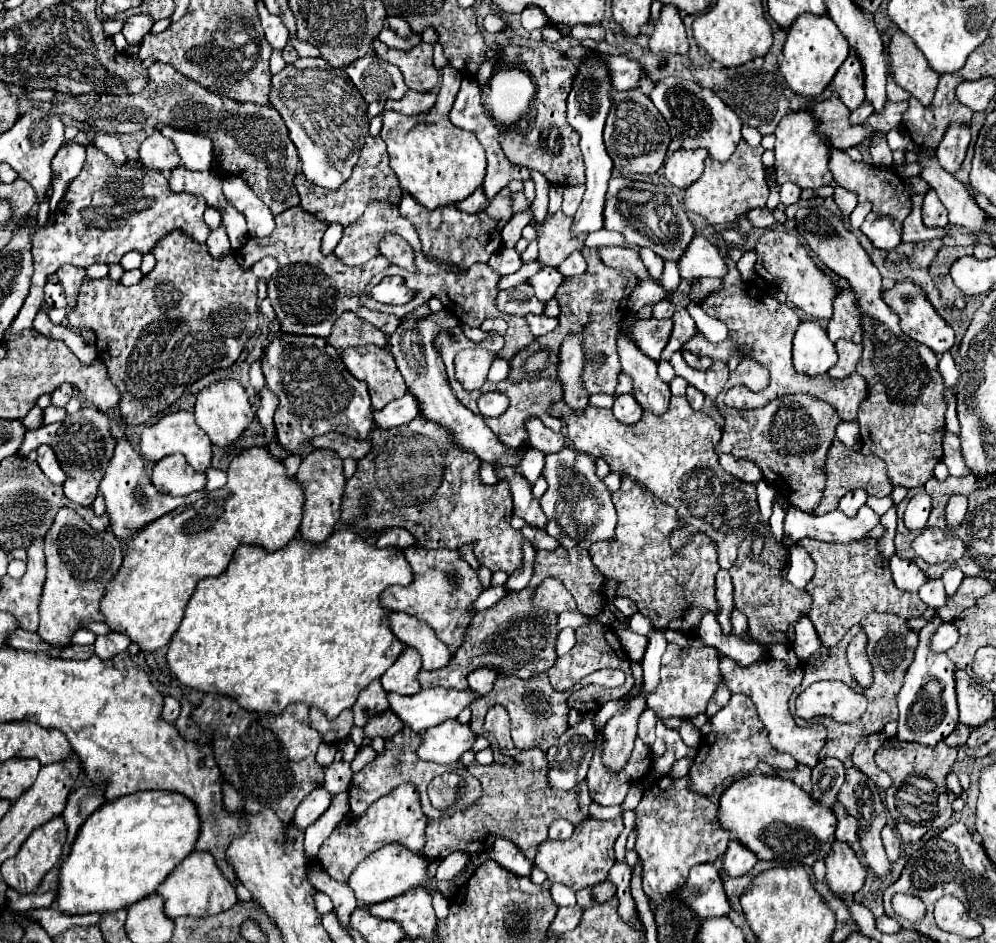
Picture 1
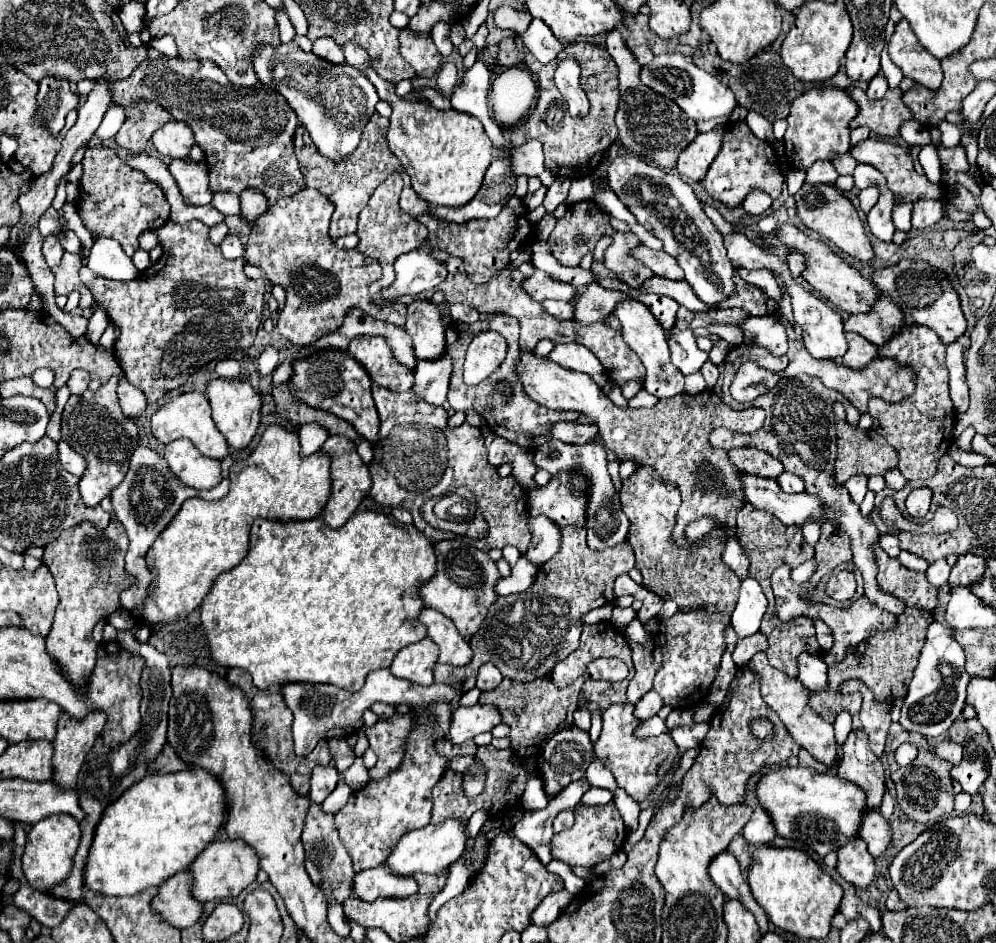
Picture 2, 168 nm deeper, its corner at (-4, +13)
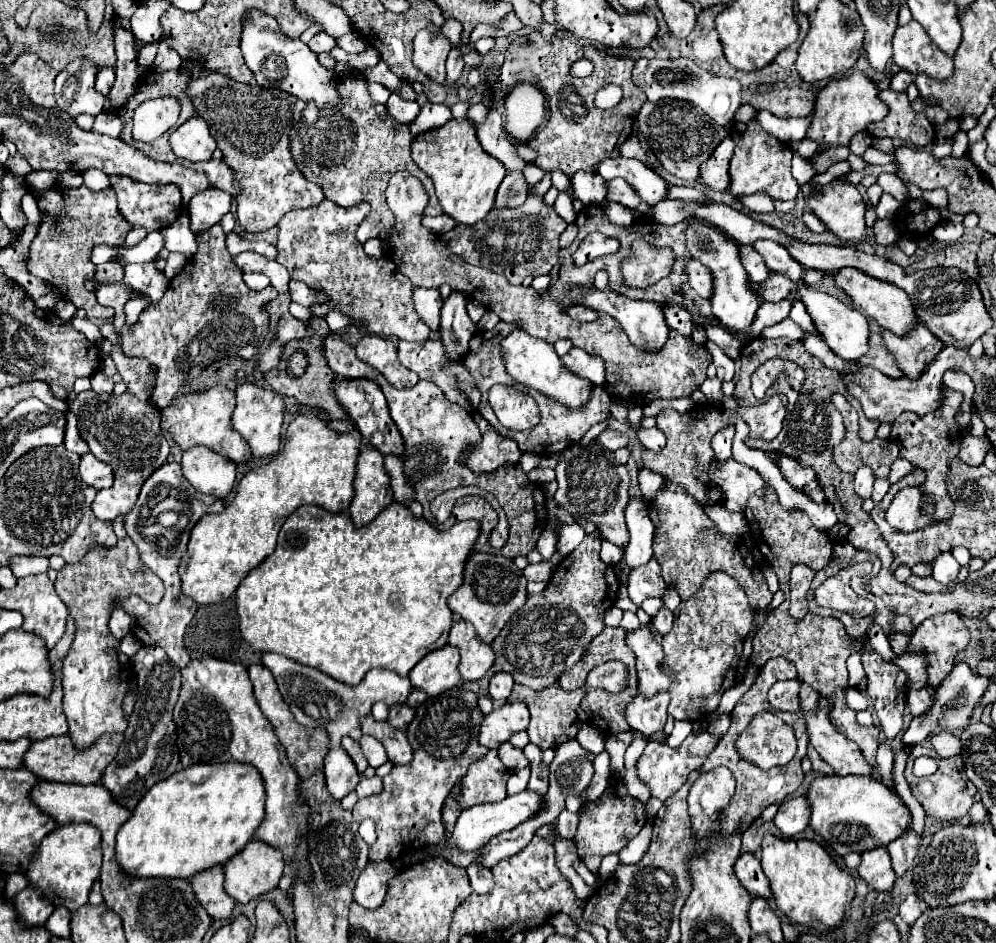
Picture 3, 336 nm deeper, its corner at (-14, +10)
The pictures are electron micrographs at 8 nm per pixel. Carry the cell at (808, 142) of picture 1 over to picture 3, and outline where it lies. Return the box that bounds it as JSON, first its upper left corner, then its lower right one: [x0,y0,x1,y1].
[807,72,889,146]

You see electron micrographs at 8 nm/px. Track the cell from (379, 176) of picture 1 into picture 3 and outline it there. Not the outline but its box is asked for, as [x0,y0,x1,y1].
[289,72,443,244]

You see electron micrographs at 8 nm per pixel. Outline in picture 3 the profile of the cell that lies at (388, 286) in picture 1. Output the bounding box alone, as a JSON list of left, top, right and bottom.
[441,192,567,284]

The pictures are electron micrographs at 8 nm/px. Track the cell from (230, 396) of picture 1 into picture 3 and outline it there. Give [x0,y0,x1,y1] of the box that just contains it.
[231,382,285,458]

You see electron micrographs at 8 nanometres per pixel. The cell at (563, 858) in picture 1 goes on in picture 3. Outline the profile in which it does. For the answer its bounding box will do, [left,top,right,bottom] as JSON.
[575,776,647,874]

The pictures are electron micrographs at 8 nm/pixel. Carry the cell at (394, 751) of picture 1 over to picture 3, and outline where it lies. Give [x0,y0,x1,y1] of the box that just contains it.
[361,714,411,764]

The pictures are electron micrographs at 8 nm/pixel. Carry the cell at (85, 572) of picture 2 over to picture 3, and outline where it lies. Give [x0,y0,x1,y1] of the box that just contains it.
[55,536,163,748]

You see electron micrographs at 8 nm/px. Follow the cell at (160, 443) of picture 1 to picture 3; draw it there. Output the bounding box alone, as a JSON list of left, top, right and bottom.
[161,386,251,464]

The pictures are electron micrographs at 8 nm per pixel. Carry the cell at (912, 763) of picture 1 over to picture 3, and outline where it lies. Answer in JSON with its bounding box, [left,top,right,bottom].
[905,746,979,820]

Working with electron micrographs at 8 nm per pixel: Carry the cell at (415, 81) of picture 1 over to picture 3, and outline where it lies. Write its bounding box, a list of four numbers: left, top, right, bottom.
[413,30,453,84]

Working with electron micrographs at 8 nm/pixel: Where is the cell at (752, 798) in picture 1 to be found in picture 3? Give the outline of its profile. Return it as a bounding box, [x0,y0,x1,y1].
[807,776,911,854]

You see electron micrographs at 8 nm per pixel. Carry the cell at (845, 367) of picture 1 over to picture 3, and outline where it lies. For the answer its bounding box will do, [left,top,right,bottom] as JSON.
[859,320,903,378]

